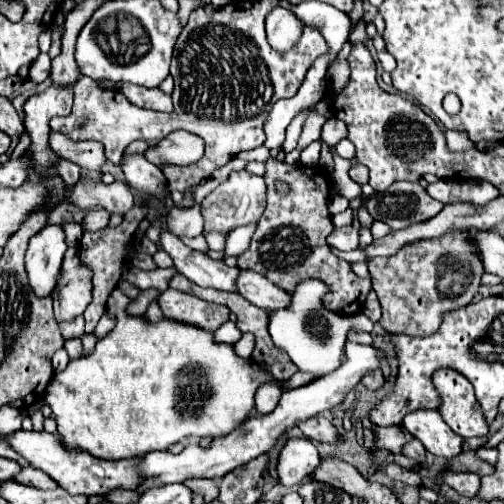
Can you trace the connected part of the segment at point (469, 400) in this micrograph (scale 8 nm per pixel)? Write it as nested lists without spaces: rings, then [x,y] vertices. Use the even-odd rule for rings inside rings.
[[[440,368],[432,374],[432,382],[442,398],[440,414],[444,422],[462,438],[486,436],[488,424],[474,398],[474,388],[466,376],[456,370]]]

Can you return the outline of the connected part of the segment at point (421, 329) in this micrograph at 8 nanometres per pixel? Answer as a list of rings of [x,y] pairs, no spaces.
[[[446,234],[446,238],[418,240],[402,246],[398,254],[386,258],[370,258],[372,288],[382,304],[380,326],[390,334],[432,336],[440,328],[446,312],[470,304],[478,294],[480,278],[484,274],[474,246],[466,242],[470,234]]]

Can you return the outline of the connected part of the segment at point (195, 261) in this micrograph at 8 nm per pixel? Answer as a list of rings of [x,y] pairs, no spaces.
[[[170,232],[160,234],[160,248],[174,260],[174,268],[204,288],[236,292],[238,268],[226,266],[224,260],[214,260],[204,252],[188,248],[180,238]]]

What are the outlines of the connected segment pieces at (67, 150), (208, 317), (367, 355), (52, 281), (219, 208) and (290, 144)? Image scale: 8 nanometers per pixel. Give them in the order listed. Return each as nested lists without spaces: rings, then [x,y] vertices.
[[[60,132],[50,134],[50,148],[66,160],[76,162],[86,170],[100,170],[106,164],[104,146],[100,142],[72,142]]]
[[[170,288],[158,296],[158,304],[166,318],[178,318],[180,322],[190,322],[206,330],[220,328],[224,322],[228,322],[230,316],[226,306],[214,306],[206,300]]]
[[[346,342],[346,350],[344,350],[344,362],[338,370],[334,370],[332,374],[326,374],[322,378],[316,378],[300,388],[292,388],[292,390],[284,390],[280,396],[280,402],[276,406],[276,410],[272,414],[258,414],[246,420],[246,426],[242,426],[242,430],[238,430],[238,434],[228,434],[226,438],[216,438],[212,440],[210,448],[200,448],[198,444],[188,444],[180,454],[172,454],[168,450],[154,450],[148,452],[144,456],[140,456],[138,462],[138,472],[142,474],[142,478],[146,480],[160,480],[164,484],[172,484],[172,482],[184,482],[188,478],[222,478],[224,474],[232,472],[234,468],[250,462],[252,458],[266,454],[268,450],[274,448],[274,444],[286,434],[290,432],[294,426],[298,426],[298,422],[308,420],[318,416],[324,410],[332,410],[334,406],[342,404],[342,400],[346,398],[348,392],[352,392],[362,376],[366,372],[374,372],[382,366],[382,362],[388,362],[386,352],[382,348],[376,346],[360,346],[360,344],[352,344]]]
[[[48,224],[30,238],[26,252],[26,272],[30,286],[38,296],[50,294],[50,290],[56,286],[56,274],[62,266],[64,252],[64,228],[60,224]]]
[[[246,170],[230,172],[230,176],[202,200],[200,208],[202,208],[202,216],[204,216],[204,232],[202,232],[204,236],[208,232],[228,234],[238,226],[246,226],[246,224],[260,220],[260,216],[266,208],[266,184],[264,184],[262,176],[254,176]]]
[[[306,108],[304,112],[300,112],[292,122],[290,122],[290,126],[288,126],[288,130],[286,130],[286,142],[284,142],[284,152],[290,152],[294,146],[296,146],[296,142],[298,142],[298,136],[300,136],[300,132],[302,132],[302,126],[304,126],[304,122],[306,122],[306,118],[310,116],[310,108]]]

